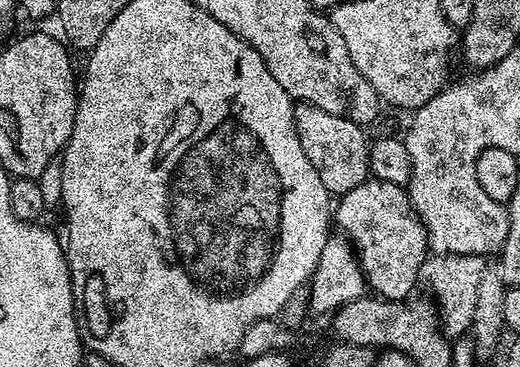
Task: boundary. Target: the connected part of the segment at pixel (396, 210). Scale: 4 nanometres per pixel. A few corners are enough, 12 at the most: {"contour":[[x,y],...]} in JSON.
{"contour":[[369,177],[334,222],[379,297],[417,285],[428,230],[405,187]]}

